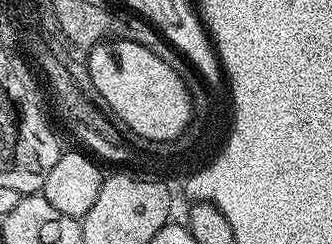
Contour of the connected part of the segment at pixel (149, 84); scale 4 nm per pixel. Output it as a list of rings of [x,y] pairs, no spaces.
[[[124,38],[98,42],[89,52],[85,73],[91,77],[92,88],[99,93],[98,101],[127,130],[131,129],[136,139],[171,142],[182,137],[193,121],[190,92],[181,76],[161,56],[153,56],[141,44]]]

